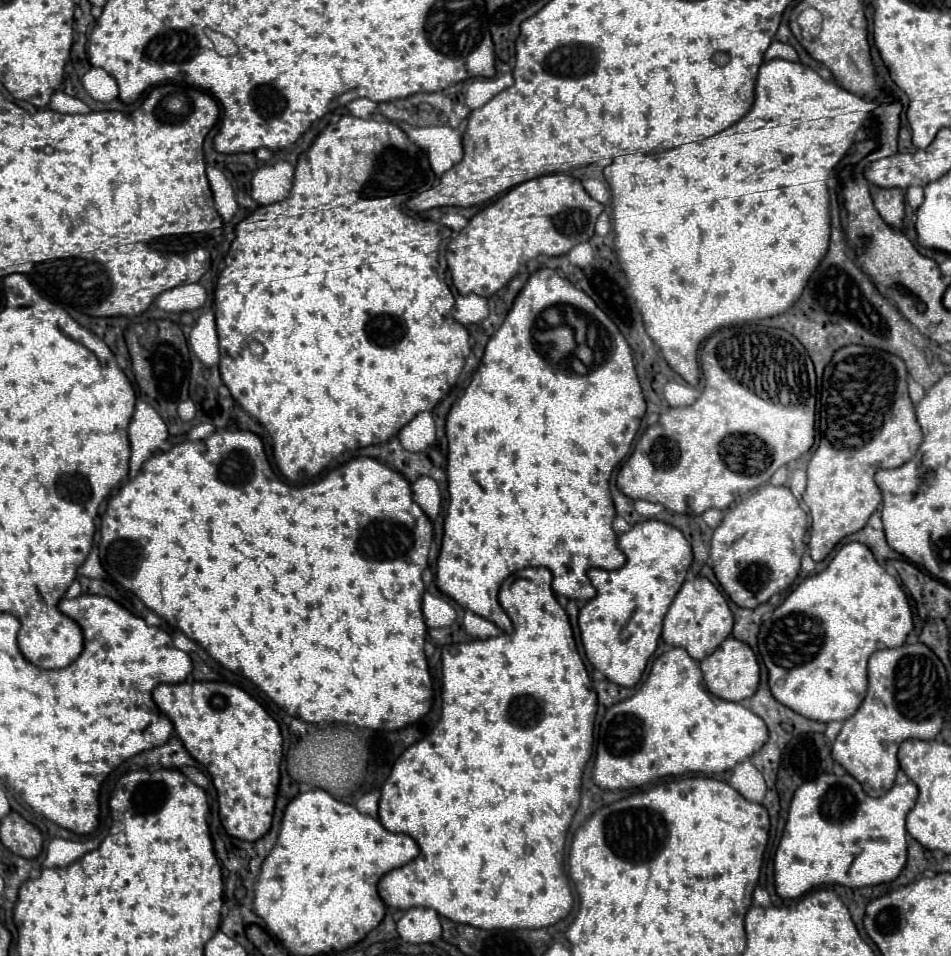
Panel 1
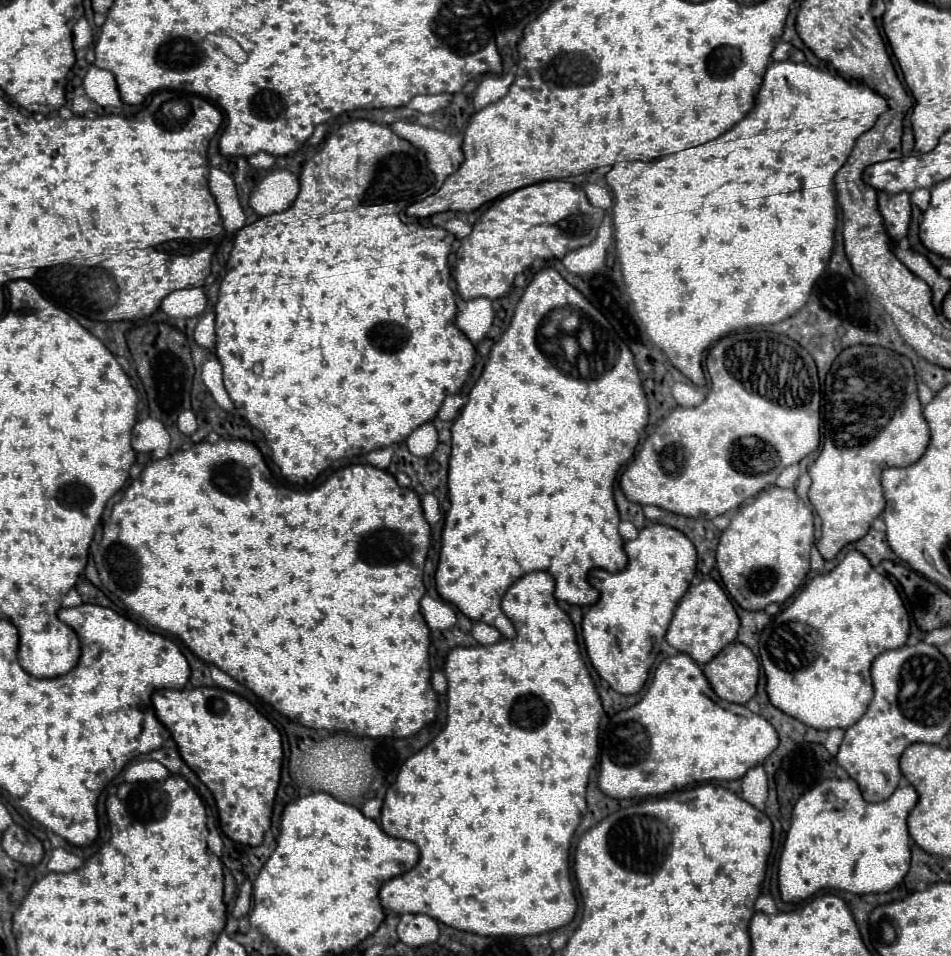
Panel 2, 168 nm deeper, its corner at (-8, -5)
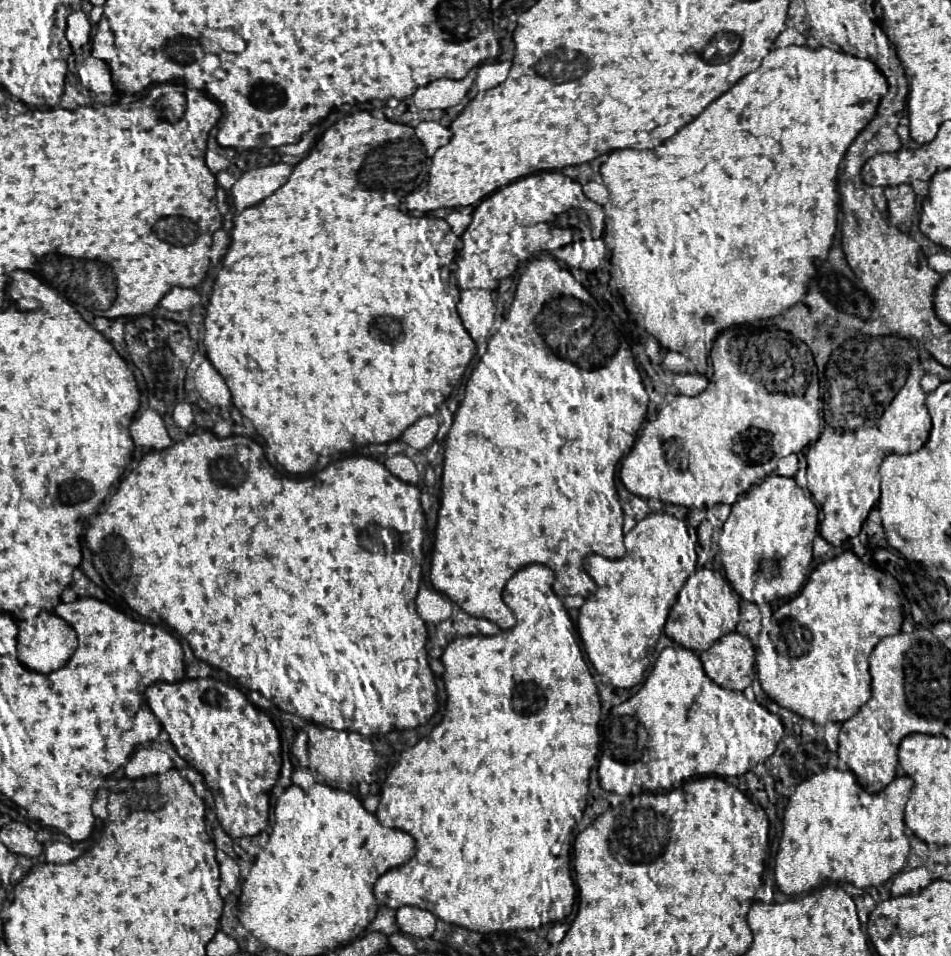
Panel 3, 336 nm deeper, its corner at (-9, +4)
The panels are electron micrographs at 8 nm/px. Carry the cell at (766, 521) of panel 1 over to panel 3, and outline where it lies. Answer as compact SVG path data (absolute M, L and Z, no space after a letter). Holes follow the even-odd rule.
M769 475L769 477L765 477L759 485L755 485L755 487L751 487L737 503L733 503L733 507L731 507L731 515L727 517L727 521L723 523L721 530L717 532L715 535L715 543L721 563L721 568L724 571L724 576L731 585L733 589L735 589L735 593L739 593L745 601L753 601L753 603L757 603L757 605L761 605L763 601L773 602L775 599L779 598L790 598L797 594L805 582L807 578L808 567L813 559L813 553L811 548L811 541L813 541L813 537L819 533L819 525L823 523L823 519L825 519L825 515L823 515L823 511L821 511L821 507L819 507L819 503L815 503L815 499L813 499L813 495L811 495L811 491L809 491L809 481L808 481L808 492L810 494L807 495L797 483L795 483L795 479L793 477L781 477L781 475Z

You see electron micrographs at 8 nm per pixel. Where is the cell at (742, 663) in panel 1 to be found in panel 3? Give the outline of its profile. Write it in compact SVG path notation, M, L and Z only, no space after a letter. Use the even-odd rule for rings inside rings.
M737 631L723 635L711 649L705 649L699 659L707 677L721 689L743 691L755 679L755 649L751 641Z

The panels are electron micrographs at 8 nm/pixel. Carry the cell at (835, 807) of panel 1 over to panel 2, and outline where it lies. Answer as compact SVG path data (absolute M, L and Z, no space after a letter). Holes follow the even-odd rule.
M828 778L806 794L802 794L792 810L792 826L788 830L778 866L778 884L782 900L797 904L824 888L846 890L852 894L878 894L896 888L910 870L910 836L906 820L916 802L918 792L912 786L906 786L898 788L888 800L870 804L862 798L862 792L852 778Z

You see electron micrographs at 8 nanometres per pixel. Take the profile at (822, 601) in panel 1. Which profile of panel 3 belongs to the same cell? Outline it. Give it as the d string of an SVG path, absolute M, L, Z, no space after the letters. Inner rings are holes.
M851 551L823 561L805 581L801 593L783 603L771 615L769 627L761 631L757 643L757 679L763 691L781 707L817 723L843 723L853 717L871 697L869 655L879 639L901 631L903 622L899 599L893 589L881 583L881 573L861 563Z

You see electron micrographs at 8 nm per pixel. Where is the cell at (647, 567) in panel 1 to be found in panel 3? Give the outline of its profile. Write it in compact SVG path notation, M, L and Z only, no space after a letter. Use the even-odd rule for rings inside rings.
M649 513L647 517L637 521L635 527L625 533L625 549L627 555L621 559L603 559L601 555L587 557L585 571L597 583L597 591L593 597L585 599L577 619L577 629L591 665L597 669L597 673L605 675L613 687L619 689L631 689L643 681L647 653L659 641L669 609L675 605L677 593L687 581L687 577L693 573L697 561L695 543L687 533L685 521L679 521L667 513Z

